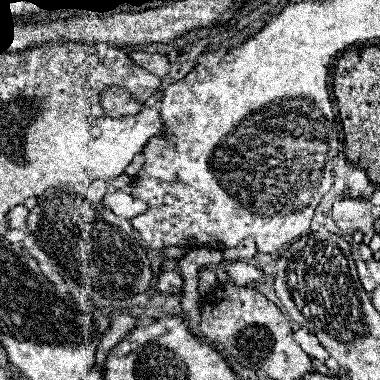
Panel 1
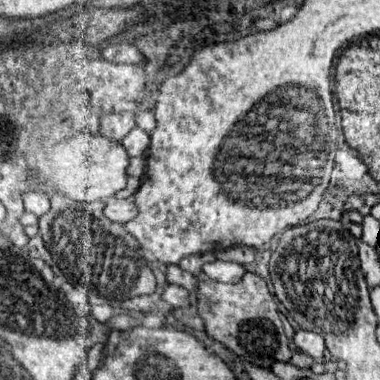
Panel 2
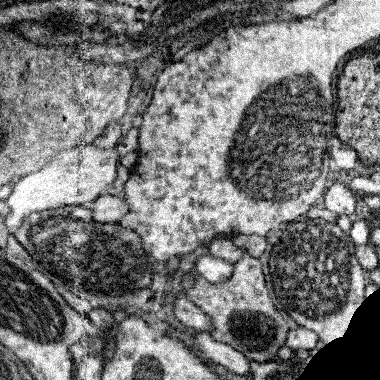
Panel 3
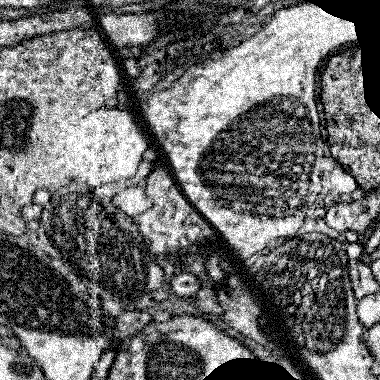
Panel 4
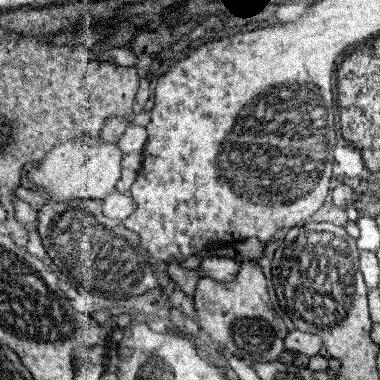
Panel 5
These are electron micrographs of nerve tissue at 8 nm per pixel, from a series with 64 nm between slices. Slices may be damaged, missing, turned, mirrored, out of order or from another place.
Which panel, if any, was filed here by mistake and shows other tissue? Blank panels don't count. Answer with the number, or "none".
none

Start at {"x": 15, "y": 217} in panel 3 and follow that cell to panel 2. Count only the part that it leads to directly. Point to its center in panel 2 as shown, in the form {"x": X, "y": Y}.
{"x": 91, "y": 169}

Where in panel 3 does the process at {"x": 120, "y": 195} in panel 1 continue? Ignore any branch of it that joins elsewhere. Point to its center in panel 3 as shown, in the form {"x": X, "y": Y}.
{"x": 110, "y": 210}

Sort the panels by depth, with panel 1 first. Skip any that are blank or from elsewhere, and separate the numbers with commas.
1, 4, 2, 5, 3

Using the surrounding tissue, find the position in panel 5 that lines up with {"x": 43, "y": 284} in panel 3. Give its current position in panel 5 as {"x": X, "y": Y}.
{"x": 54, "y": 284}

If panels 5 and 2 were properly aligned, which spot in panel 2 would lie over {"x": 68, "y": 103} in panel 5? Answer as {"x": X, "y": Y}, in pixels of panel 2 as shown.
{"x": 66, "y": 108}

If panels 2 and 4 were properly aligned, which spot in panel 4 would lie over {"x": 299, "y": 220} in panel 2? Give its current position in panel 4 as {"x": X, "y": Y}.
{"x": 291, "y": 230}

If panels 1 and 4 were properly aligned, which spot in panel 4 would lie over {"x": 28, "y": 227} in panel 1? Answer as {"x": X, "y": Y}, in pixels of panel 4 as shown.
{"x": 37, "y": 224}

